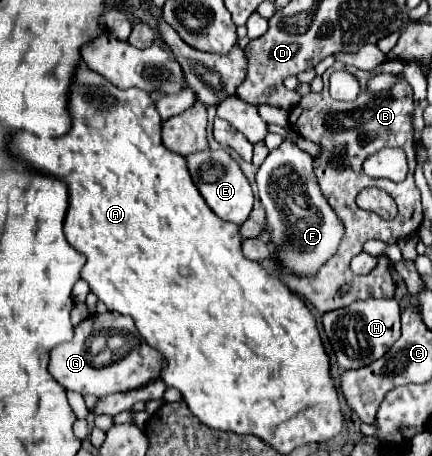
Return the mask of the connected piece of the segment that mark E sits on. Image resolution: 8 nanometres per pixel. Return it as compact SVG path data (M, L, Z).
M207 149L201 153L191 153L187 157L187 167L189 167L195 187L199 189L205 203L211 207L211 211L215 215L219 215L225 221L237 223L237 225L245 223L245 219L249 217L249 213L253 209L251 185L249 185L247 177L243 175L241 167L237 165L237 161L225 149L217 149L217 151Z

